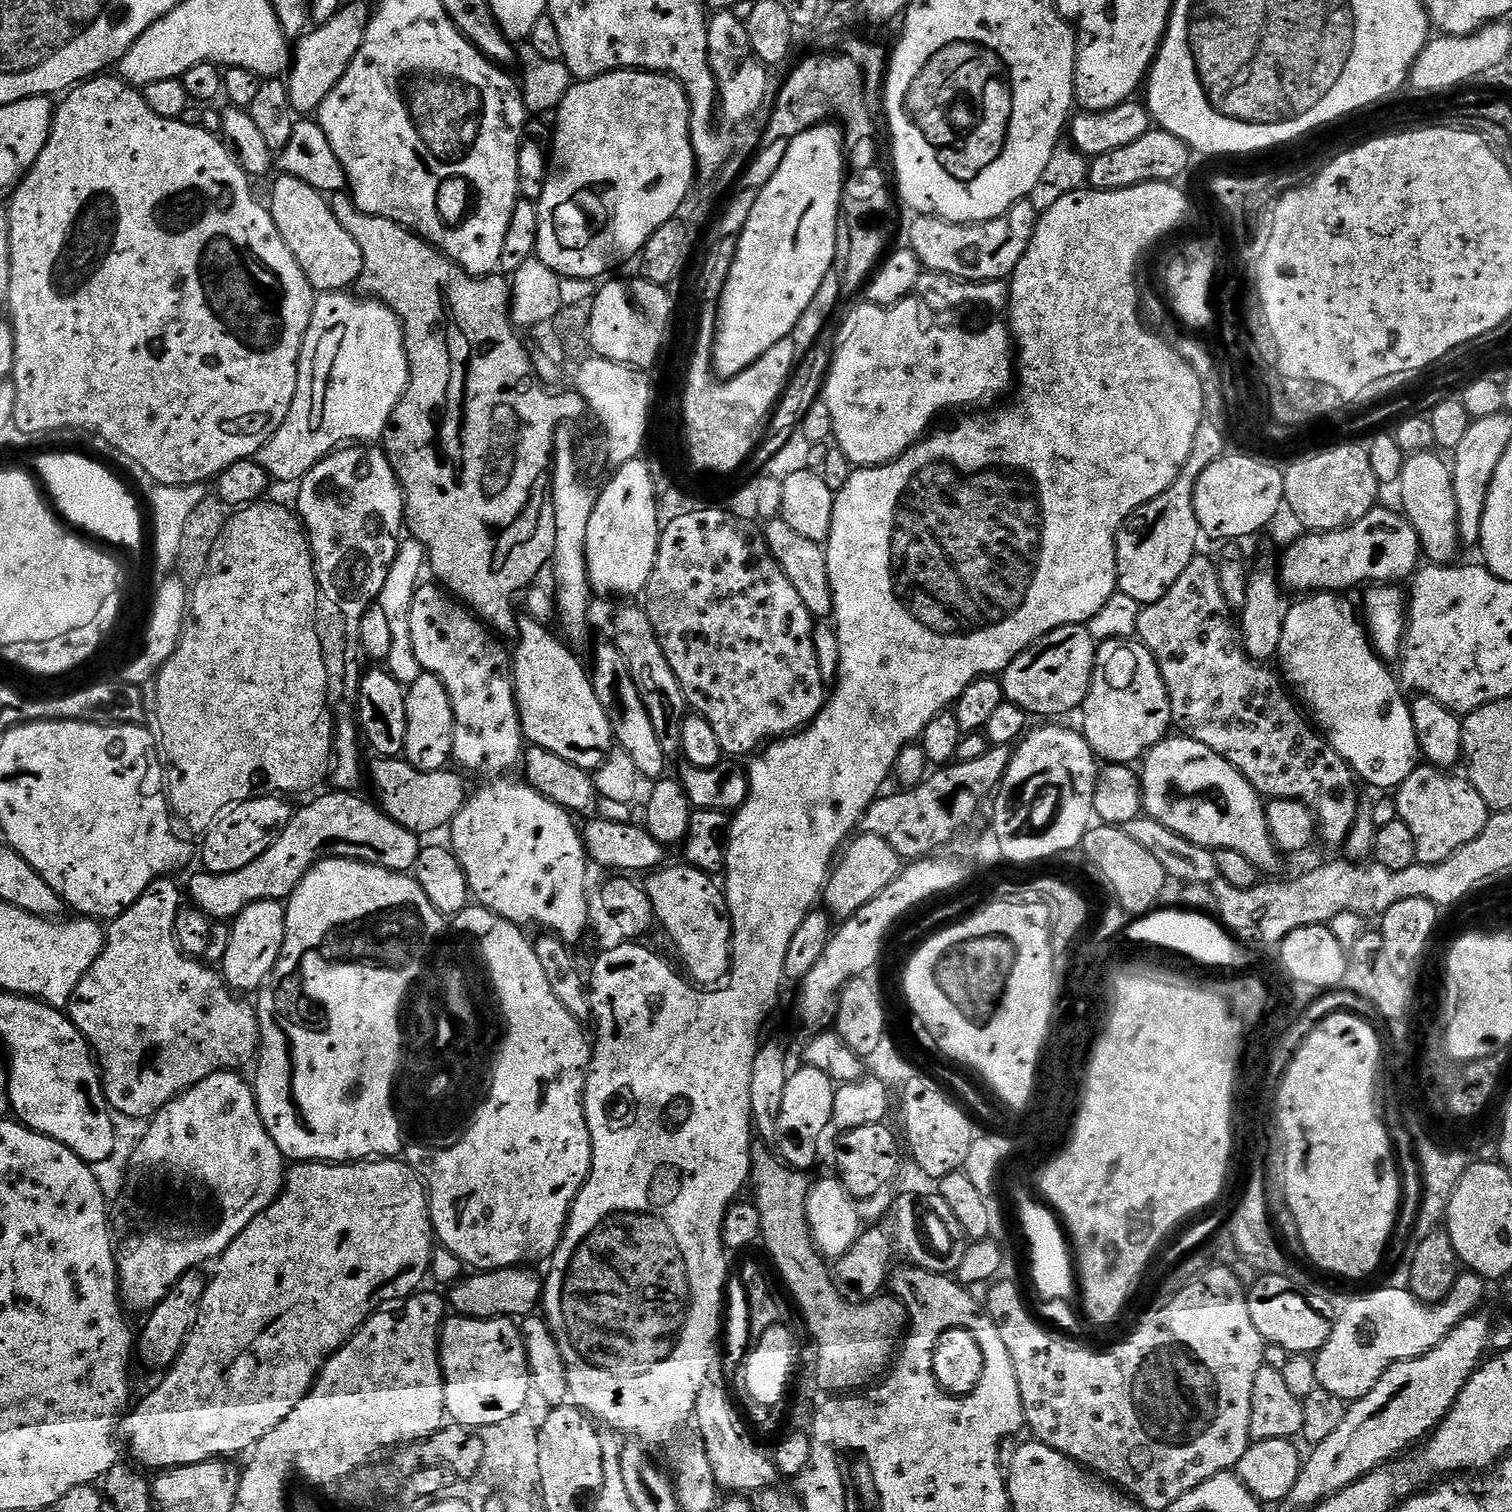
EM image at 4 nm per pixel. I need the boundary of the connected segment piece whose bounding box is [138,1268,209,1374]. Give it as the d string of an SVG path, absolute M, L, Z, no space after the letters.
M192 1268L186 1274L174 1282L174 1286L162 1298L158 1307L147 1313L144 1329L138 1332L138 1360L148 1368L153 1368L157 1374L163 1373L172 1367L174 1361L180 1357L180 1352L184 1349L184 1343L188 1337L188 1332L192 1328L192 1323L196 1321L196 1315L202 1302L202 1294L206 1294L206 1286L209 1282L207 1275L203 1276L200 1268Z

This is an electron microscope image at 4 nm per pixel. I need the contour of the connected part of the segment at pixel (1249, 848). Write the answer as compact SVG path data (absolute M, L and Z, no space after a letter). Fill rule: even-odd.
M1176 734L1158 742L1144 756L1142 767L1139 769L1141 790L1143 792L1143 811L1166 826L1166 830L1174 830L1182 838L1194 842L1209 850L1225 848L1238 850L1245 858L1250 858L1254 866L1264 874L1272 872L1280 864L1281 853L1272 842L1272 835L1266 822L1265 801L1260 801L1260 792L1226 758L1214 754L1210 746L1202 746L1202 742L1194 742L1183 735Z

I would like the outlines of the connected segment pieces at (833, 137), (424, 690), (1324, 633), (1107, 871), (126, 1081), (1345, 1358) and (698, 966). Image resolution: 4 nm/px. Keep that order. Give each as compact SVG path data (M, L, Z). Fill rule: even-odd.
M825 122L814 128L798 134L792 140L788 141L786 156L782 158L778 167L771 169L768 181L764 184L764 189L756 192L757 202L754 210L751 211L749 218L743 229L738 233L736 241L736 257L730 266L730 274L724 283L724 289L720 291L718 301L718 311L716 312L716 342L712 345L712 371L721 381L733 379L736 375L742 374L752 363L762 358L766 350L770 350L782 339L791 337L792 331L798 325L798 320L805 313L806 308L810 306L814 296L818 293L822 280L826 278L828 272L833 271L836 260L836 231L842 228L841 200L844 194L846 179L846 161L845 161L845 134L835 123Z
M421 671L407 685L406 698L406 746L403 759L423 772L443 772L452 760L454 746L454 710L446 694L446 686L437 676Z
M1314 592L1305 595L1303 598L1289 607L1286 614L1286 622L1282 626L1282 642L1280 643L1280 655L1278 657L1278 665L1282 678L1287 684L1287 687L1293 692L1295 699L1305 708L1305 711L1312 717L1315 727L1324 735L1325 740L1331 745L1333 750L1353 768L1357 777L1363 782L1366 781L1376 788L1382 788L1381 791L1395 790L1400 787L1400 784L1413 773L1413 770L1420 766L1421 755L1420 747L1417 742L1417 731L1414 730L1414 722L1412 716L1411 705L1405 700L1401 683L1397 680L1395 673L1388 670L1389 665L1380 659L1375 648L1372 647L1370 633L1362 623L1361 617L1358 615L1358 608L1351 604L1350 601L1344 600L1343 595L1335 592Z
M1101 823L1089 828L1084 836L1082 851L1086 859L1102 870L1105 885L1112 887L1116 895L1115 903L1123 907L1129 917L1146 916L1159 905L1156 903L1164 892L1164 883L1169 883L1170 877L1162 862L1158 862L1158 858L1154 858L1154 854L1149 854L1143 846L1138 846L1138 842L1134 842L1123 827Z
M155 882L149 886L148 889L145 890L141 897L138 898L136 902L128 909L125 910L123 914L121 914L116 919L111 921L110 927L107 929L105 938L104 938L104 949L100 951L98 954L98 958L92 963L90 966L90 970L85 976L80 979L78 982L78 986L74 990L74 994L72 995L72 999L68 1002L68 1007L66 1009L67 1015L71 1016L72 1021L74 1022L74 1026L80 1033L82 1033L88 1039L88 1046L92 1049L95 1059L98 1061L99 1071L102 1073L102 1083L104 1086L104 1098L108 1101L108 1107L111 1109L113 1113L119 1114L121 1112L124 1116L129 1116L132 1120L140 1120L143 1121L145 1118L151 1118L156 1115L156 1113L161 1112L167 1104L170 1103L171 1100L175 1100L176 1097L183 1094L183 1092L189 1092L190 1089L193 1088L198 1082L202 1082L202 1078L210 1078L210 1074L214 1074L215 1072L226 1072L229 1070L240 1070L243 1069L243 1064L251 1065L253 1061L257 1059L258 1053L260 1051L260 1023L258 1022L258 1018L256 1017L256 1009L250 1003L247 1004L247 999L241 998L233 989L229 988L227 984L224 983L224 977L221 975L219 971L216 972L212 968L207 968L204 965L204 962L201 962L199 959L186 956L183 952L180 951L179 946L176 944L176 935L172 932L172 927L174 926L174 922L176 921L176 916L179 914L182 901L180 901L180 896L182 900L182 892L175 888L172 884L164 884L166 882Z
M1460 1274L1457 1275L1447 1298L1433 1305L1423 1304L1411 1290L1404 1286L1401 1288L1376 1288L1373 1292L1366 1293L1365 1296L1354 1297L1345 1306L1344 1313L1341 1311L1337 1315L1329 1341L1322 1346L1319 1352L1315 1353L1315 1383L1321 1388L1330 1390L1330 1394L1342 1398L1345 1402L1351 1402L1370 1394L1370 1390L1374 1390L1378 1378L1382 1378L1382 1374L1386 1374L1386 1370L1390 1370L1390 1366L1403 1360L1413 1360L1434 1350L1434 1346L1438 1346L1438 1342L1442 1342L1442 1338L1446 1338L1446 1334L1450 1334L1450 1330L1454 1330L1467 1316L1473 1315L1479 1309L1476 1307L1484 1300L1484 1288L1486 1288L1486 1281L1481 1276Z
M681 864L682 866L670 866L657 869L654 873L651 873L647 880L648 882L644 884L644 889L647 896L650 898L652 909L655 912L655 921L664 928L667 936L670 938L673 946L676 948L677 954L680 956L681 962L684 964L685 968L688 970L690 977L695 983L702 984L712 984L708 986L714 986L721 983L731 971L731 936L732 936L732 924L731 917L728 914L728 905L724 901L724 894L721 885L715 880L709 873L702 872L697 868L689 864Z

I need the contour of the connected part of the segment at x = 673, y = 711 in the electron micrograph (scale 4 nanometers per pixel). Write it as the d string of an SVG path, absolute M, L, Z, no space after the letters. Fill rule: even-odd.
M624 602L612 620L614 643L629 667L630 676L641 695L642 705L650 716L651 725L657 735L664 755L672 758L680 752L682 742L682 722L686 715L684 695L678 686L678 678L674 678L674 670L670 670L670 662L666 662L666 654L662 654L662 646L658 642L658 634L654 634L654 626L650 626L650 618L643 607L636 602Z

